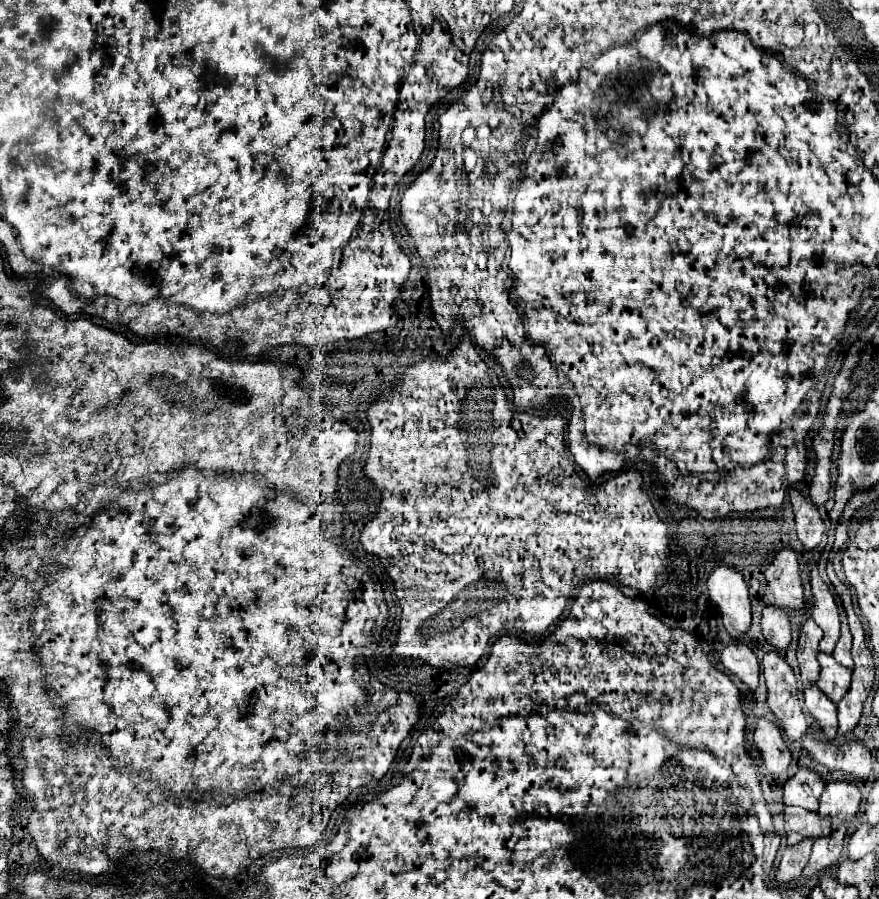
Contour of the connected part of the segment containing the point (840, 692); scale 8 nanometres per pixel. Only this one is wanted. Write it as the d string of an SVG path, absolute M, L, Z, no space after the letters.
M824 652L818 654L818 662L820 662L820 678L816 686L832 702L840 702L840 698L848 692L852 670L846 666L840 666L830 654L824 654Z

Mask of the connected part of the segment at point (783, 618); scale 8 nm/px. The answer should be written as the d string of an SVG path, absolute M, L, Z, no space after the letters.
M764 604L760 626L762 626L764 638L776 650L788 648L788 644L792 640L792 630L790 630L790 620L788 620L788 614L784 608L774 606L774 604Z

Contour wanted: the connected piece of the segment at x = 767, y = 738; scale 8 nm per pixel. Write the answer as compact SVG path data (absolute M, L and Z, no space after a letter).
M760 718L754 730L754 744L760 752L760 756L766 770L772 774L782 774L788 770L792 762L792 754L784 742L782 730L778 724Z

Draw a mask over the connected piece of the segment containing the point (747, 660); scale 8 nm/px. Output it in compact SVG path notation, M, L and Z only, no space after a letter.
M730 642L720 650L720 660L726 670L736 674L750 690L758 688L758 658L746 642Z

